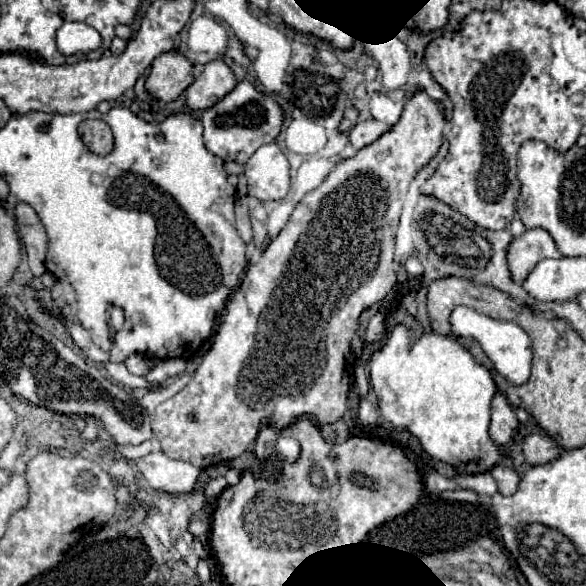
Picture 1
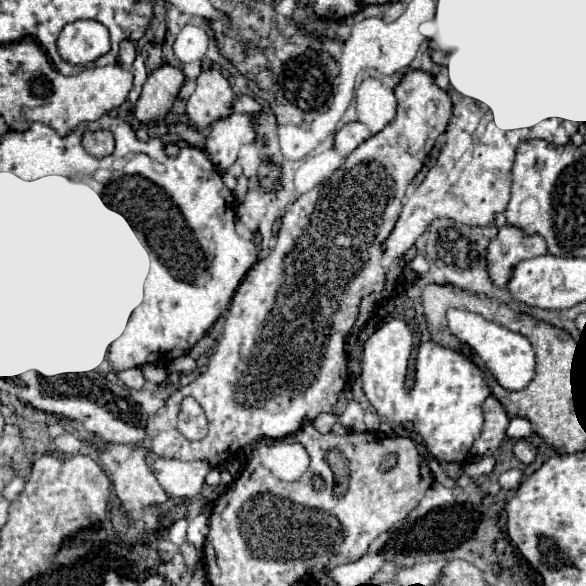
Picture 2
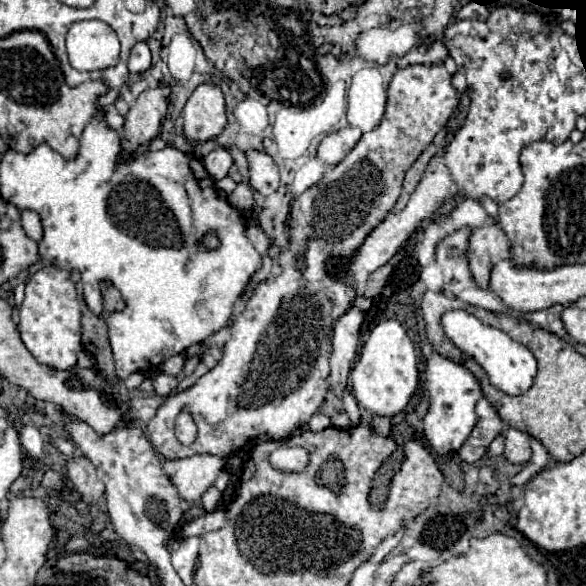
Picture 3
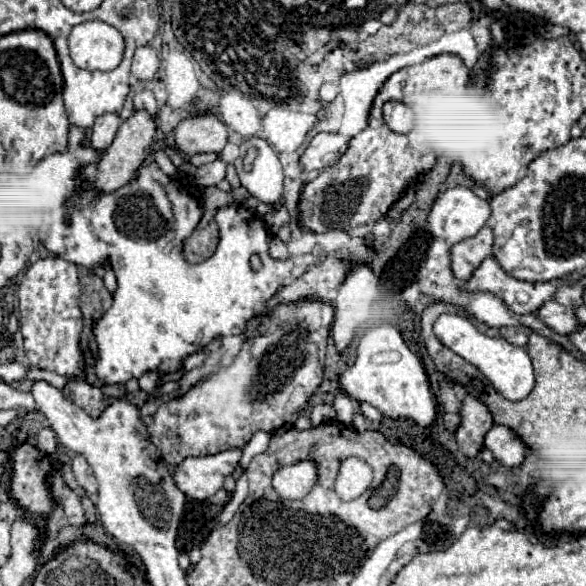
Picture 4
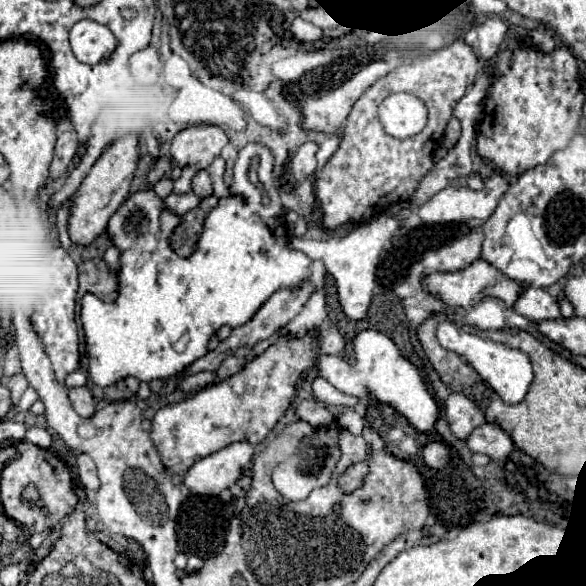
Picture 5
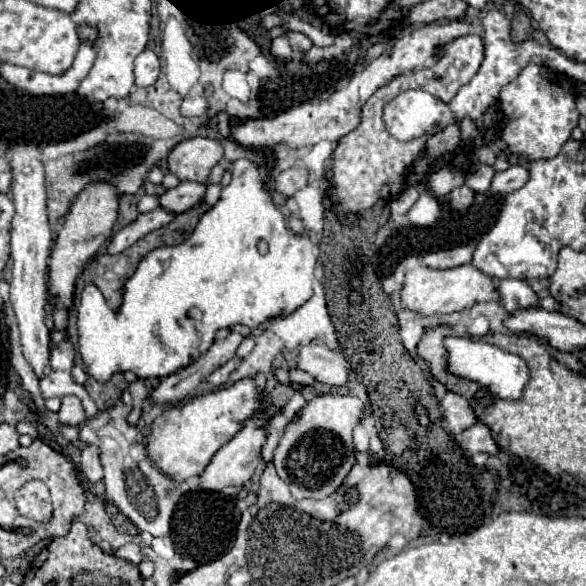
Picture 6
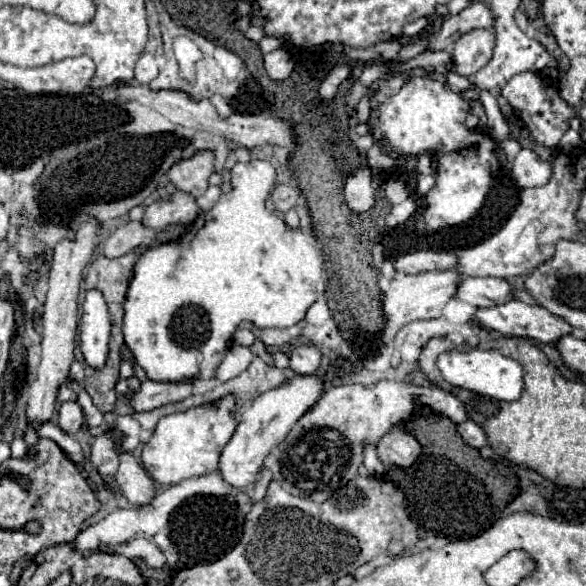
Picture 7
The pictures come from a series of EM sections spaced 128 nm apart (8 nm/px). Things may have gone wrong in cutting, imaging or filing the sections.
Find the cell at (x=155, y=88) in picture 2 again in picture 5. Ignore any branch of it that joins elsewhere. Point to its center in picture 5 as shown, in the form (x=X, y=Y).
(x=103, y=192)

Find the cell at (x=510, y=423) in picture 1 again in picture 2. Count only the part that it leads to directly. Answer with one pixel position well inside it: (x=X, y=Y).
(x=496, y=419)

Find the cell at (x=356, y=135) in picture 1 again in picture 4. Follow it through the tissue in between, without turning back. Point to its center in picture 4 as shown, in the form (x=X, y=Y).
(x=326, y=149)

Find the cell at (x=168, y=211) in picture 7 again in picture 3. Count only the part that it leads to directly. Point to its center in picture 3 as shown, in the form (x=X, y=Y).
(x=217, y=164)

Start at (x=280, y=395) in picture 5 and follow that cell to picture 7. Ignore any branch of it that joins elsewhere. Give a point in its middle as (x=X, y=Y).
(x=188, y=445)

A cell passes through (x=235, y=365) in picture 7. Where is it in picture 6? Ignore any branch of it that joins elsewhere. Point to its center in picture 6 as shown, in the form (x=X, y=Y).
(x=219, y=377)

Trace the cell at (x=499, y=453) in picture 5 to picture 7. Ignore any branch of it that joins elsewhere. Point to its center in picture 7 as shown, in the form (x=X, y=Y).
(x=473, y=434)

